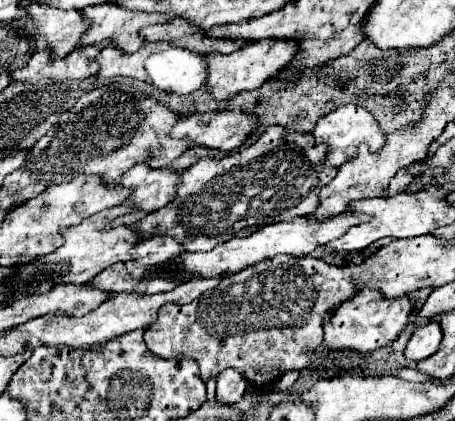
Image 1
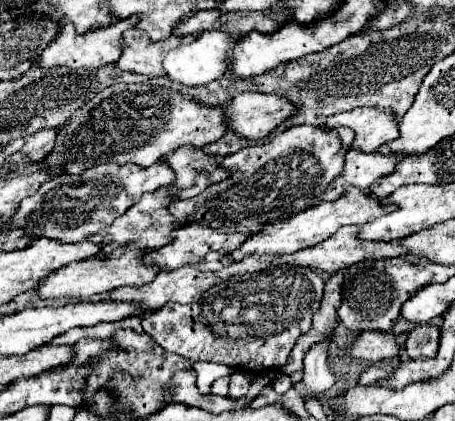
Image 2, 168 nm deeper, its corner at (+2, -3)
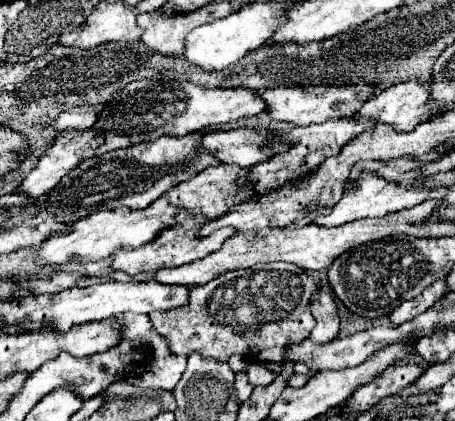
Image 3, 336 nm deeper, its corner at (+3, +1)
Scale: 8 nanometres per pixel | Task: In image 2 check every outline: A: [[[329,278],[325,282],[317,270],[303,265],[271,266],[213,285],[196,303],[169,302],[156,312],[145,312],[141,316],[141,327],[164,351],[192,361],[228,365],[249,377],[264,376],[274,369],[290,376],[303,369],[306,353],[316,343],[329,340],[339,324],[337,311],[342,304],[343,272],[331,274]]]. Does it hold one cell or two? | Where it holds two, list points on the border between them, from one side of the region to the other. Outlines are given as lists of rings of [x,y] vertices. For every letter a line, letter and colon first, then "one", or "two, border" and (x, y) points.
A: two, border (325, 282), (323, 295), (312, 315), (310, 327), (297, 339), (286, 362), (278, 370)

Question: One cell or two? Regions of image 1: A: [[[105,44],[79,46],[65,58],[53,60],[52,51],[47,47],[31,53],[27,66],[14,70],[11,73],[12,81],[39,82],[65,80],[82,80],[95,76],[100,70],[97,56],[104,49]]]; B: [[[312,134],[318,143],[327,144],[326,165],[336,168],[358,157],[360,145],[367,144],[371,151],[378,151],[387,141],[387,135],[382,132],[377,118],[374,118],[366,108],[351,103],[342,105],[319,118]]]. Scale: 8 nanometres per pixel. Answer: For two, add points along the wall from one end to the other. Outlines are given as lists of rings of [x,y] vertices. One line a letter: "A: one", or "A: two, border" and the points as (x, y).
A: one
B: one

